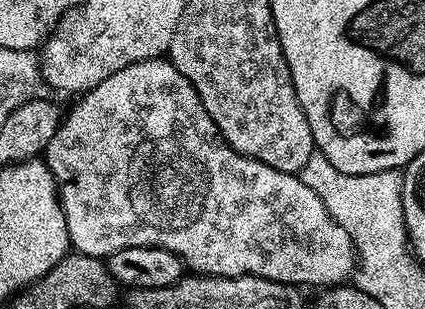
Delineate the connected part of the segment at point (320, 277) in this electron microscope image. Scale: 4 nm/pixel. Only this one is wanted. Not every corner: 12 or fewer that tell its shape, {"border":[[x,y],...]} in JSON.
{"border":[[168,58],[43,152],[76,254],[199,275],[354,274],[300,174],[228,147]]}

